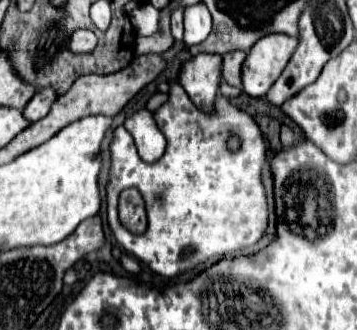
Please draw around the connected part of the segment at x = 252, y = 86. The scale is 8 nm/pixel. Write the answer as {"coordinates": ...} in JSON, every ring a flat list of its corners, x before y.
{"coordinates":[[270,34,266,38,260,38,242,64,244,92,254,98,262,98,280,78,296,46,298,38,286,34]]}

